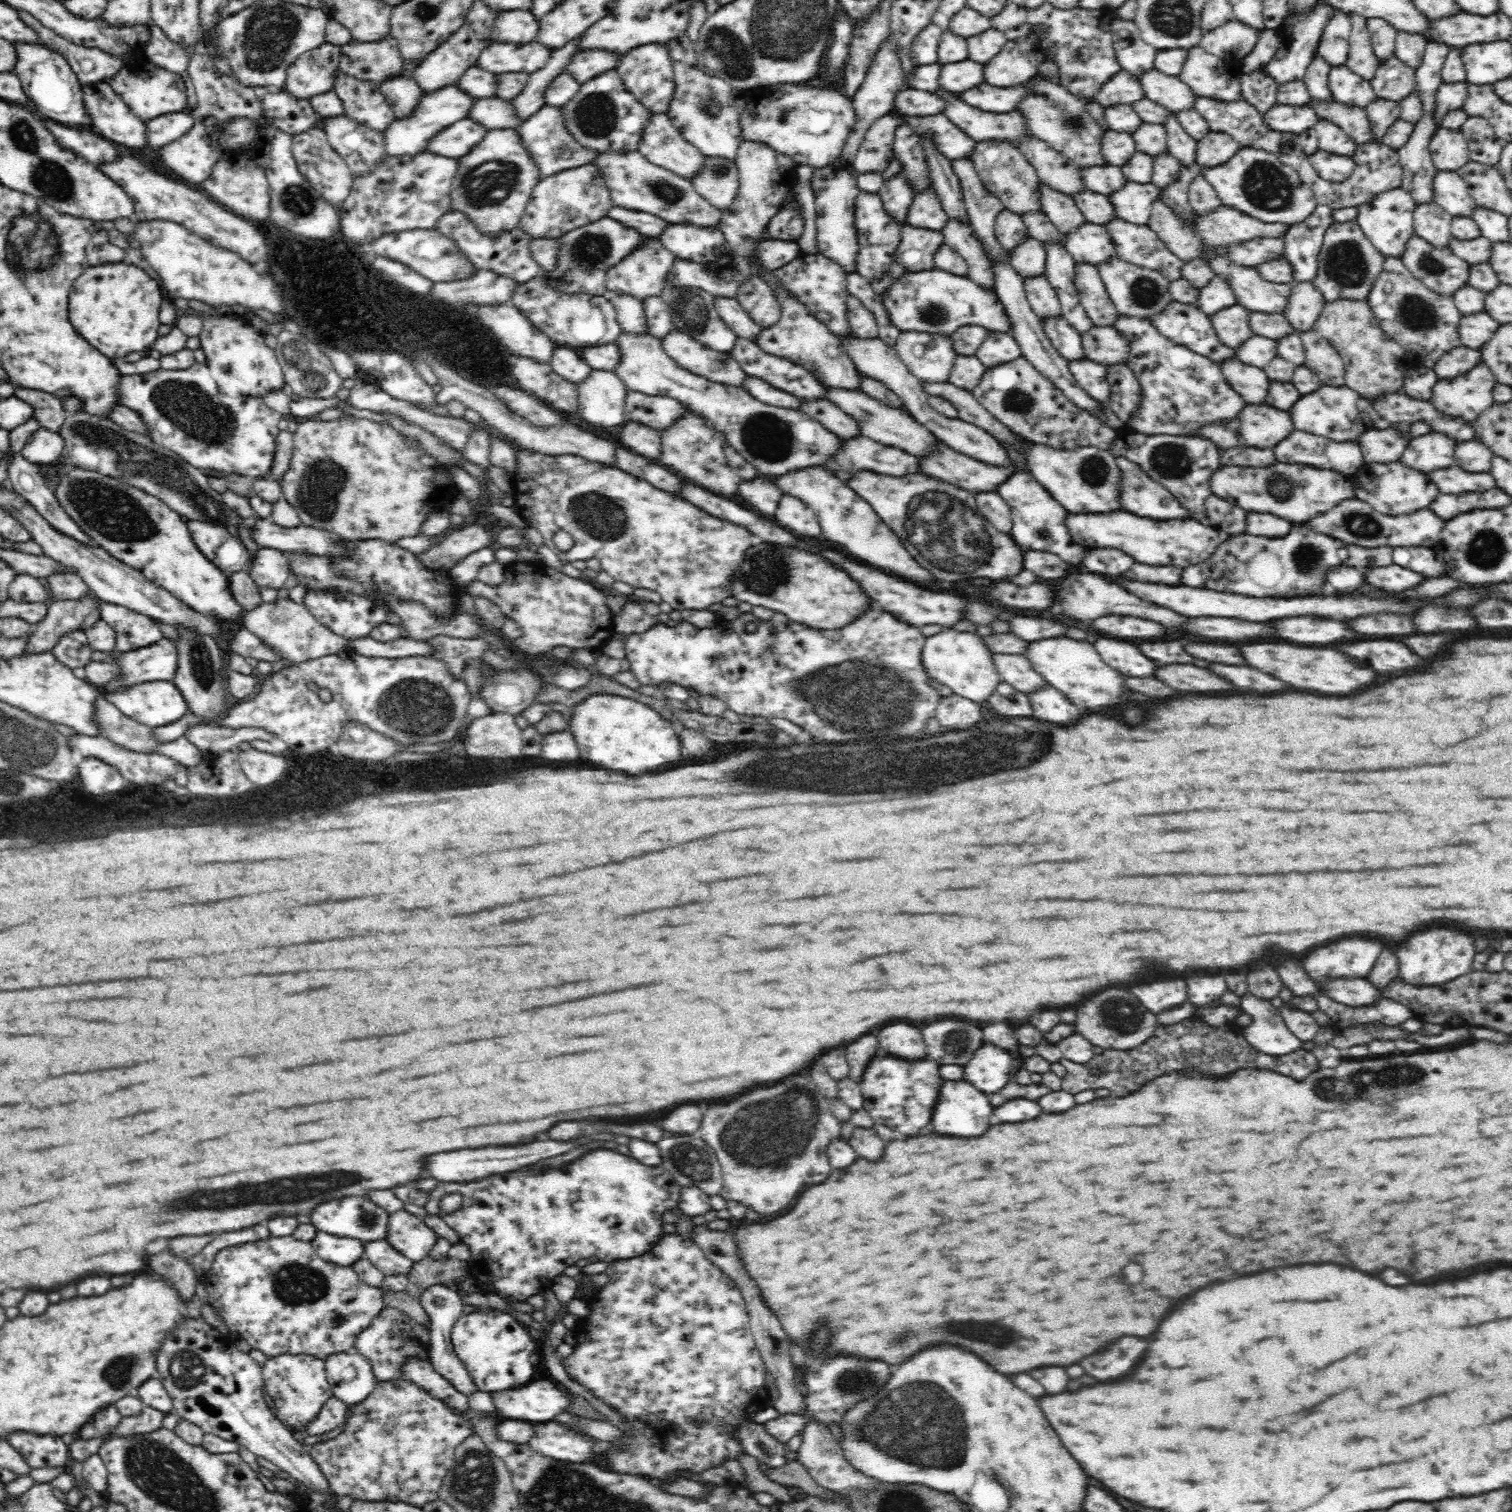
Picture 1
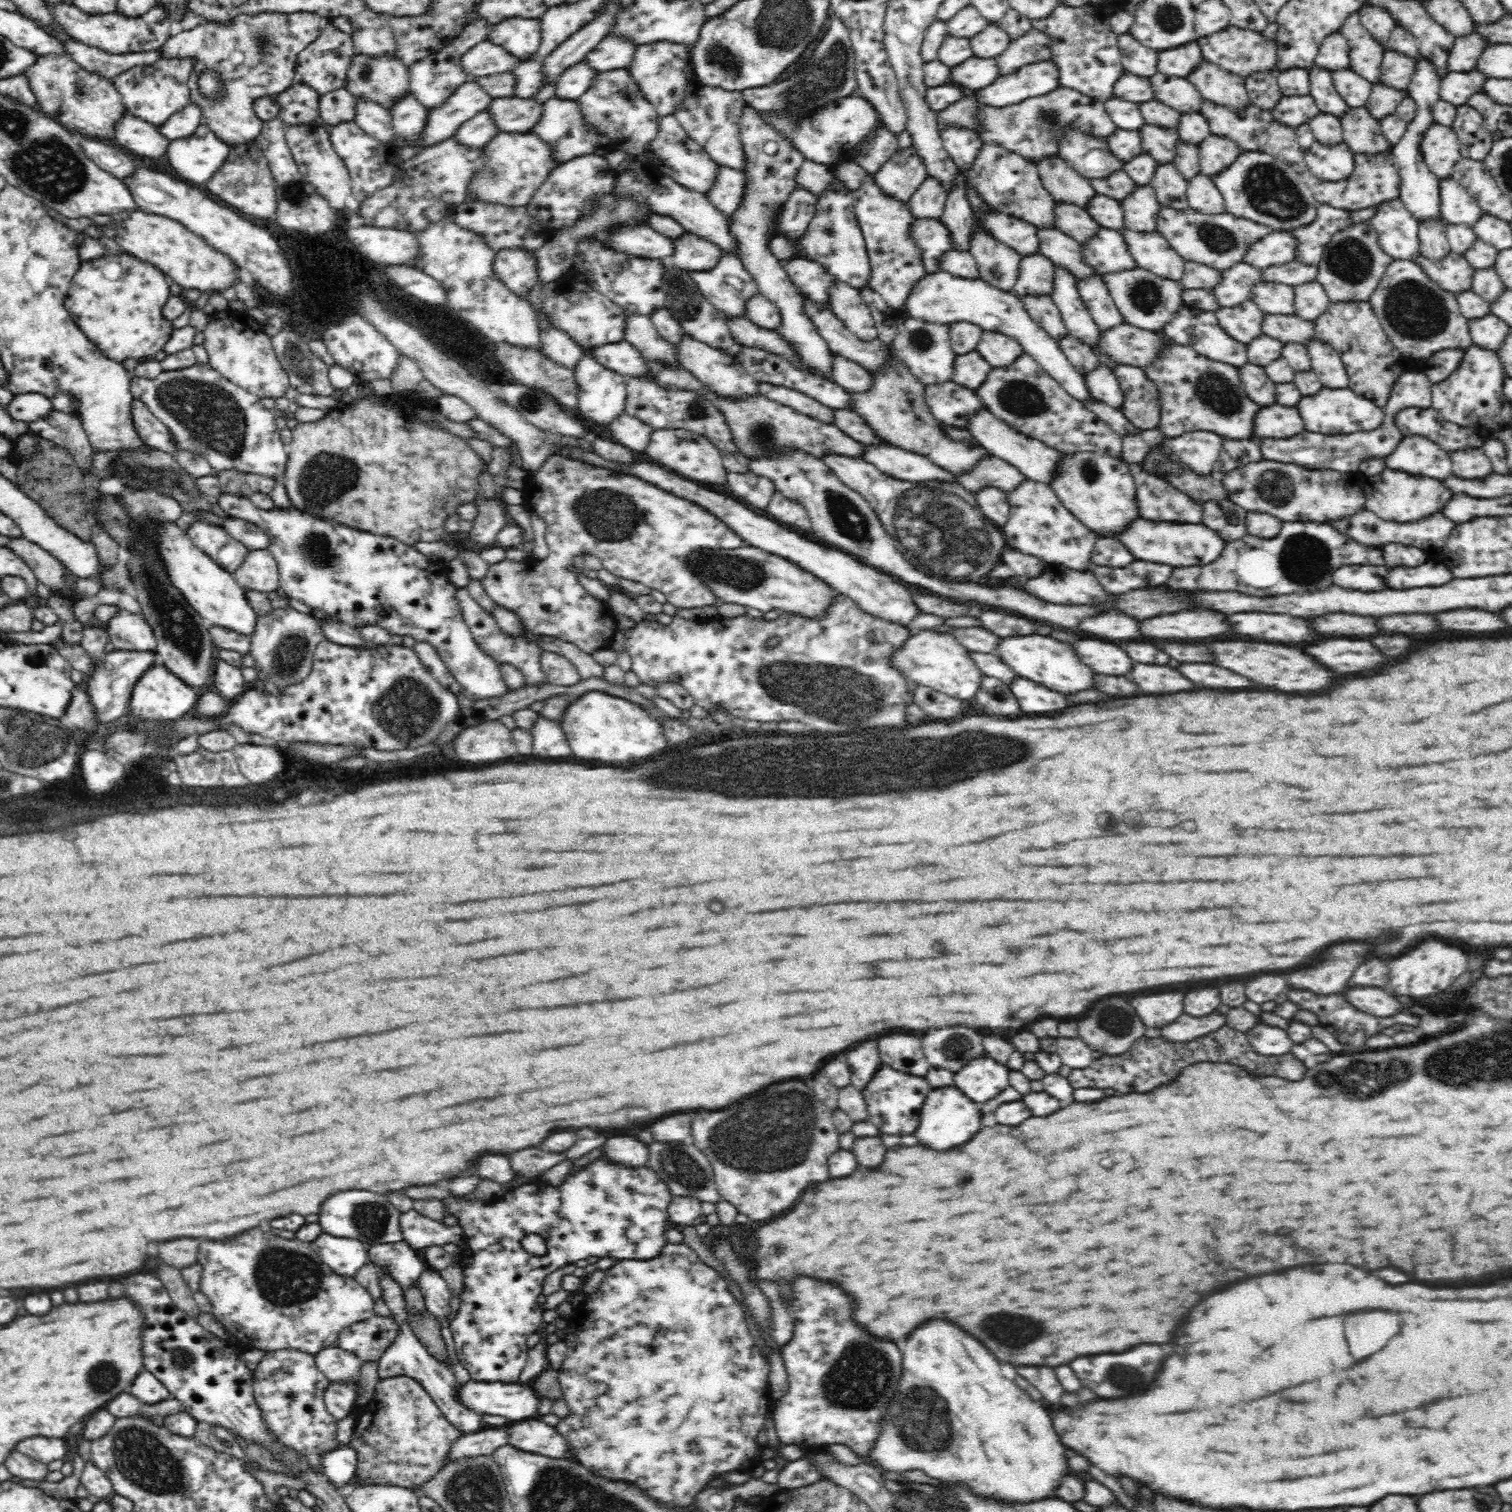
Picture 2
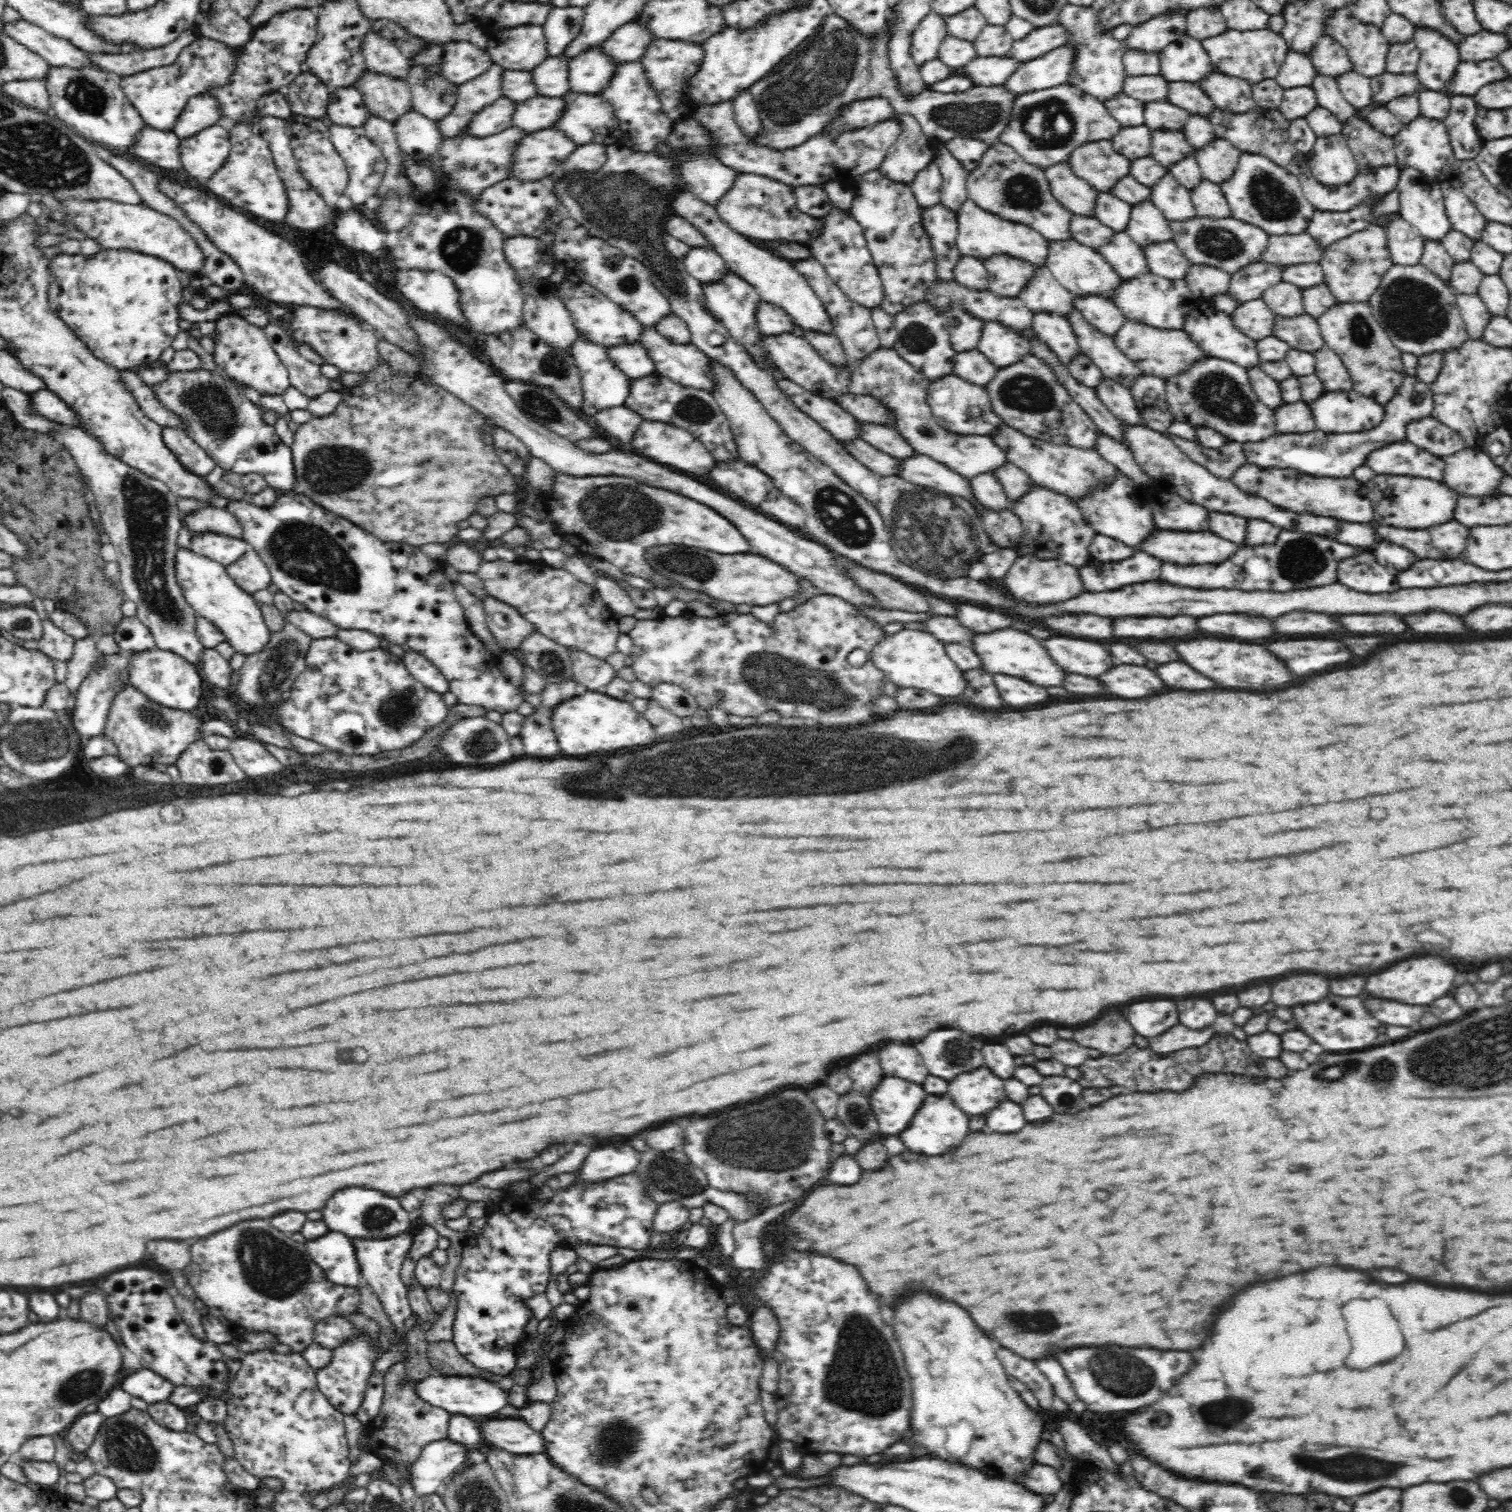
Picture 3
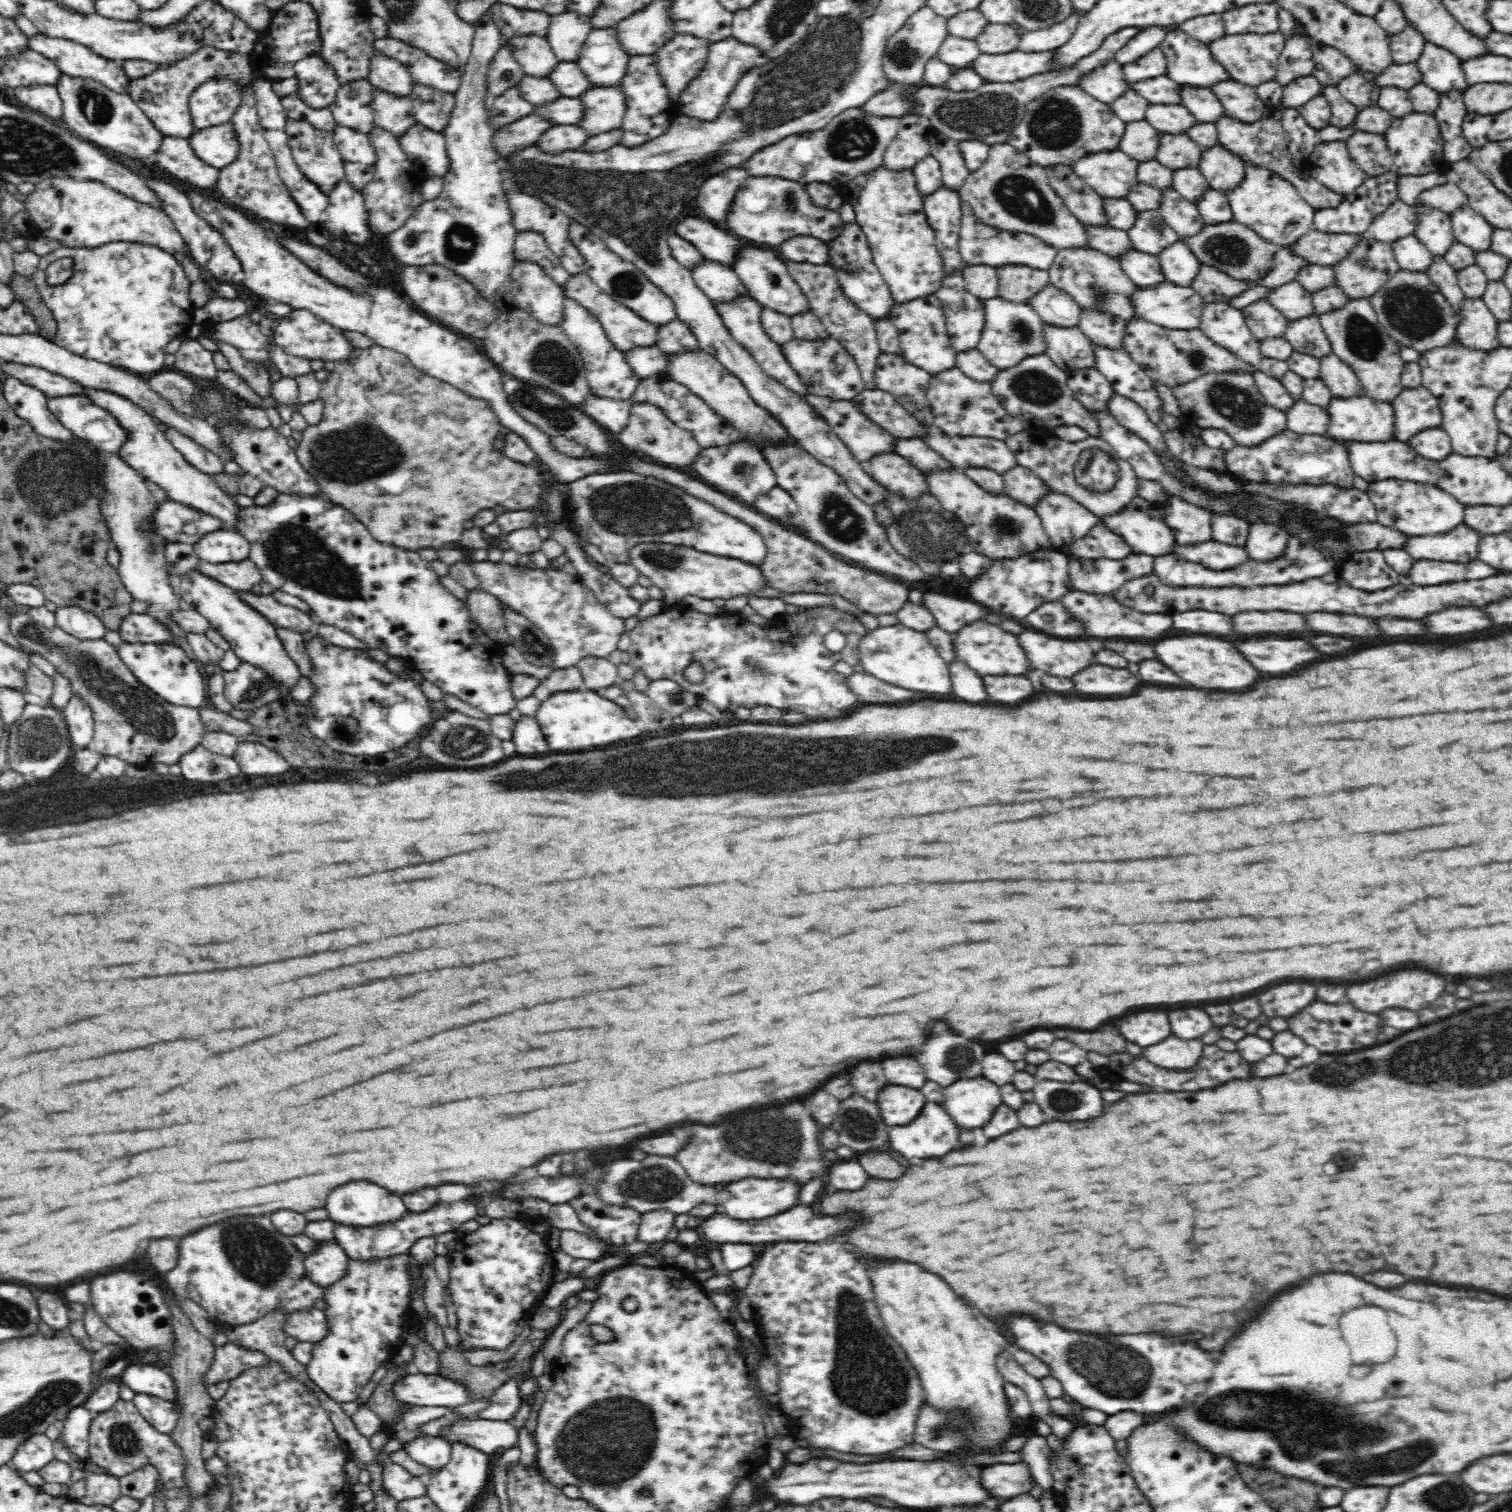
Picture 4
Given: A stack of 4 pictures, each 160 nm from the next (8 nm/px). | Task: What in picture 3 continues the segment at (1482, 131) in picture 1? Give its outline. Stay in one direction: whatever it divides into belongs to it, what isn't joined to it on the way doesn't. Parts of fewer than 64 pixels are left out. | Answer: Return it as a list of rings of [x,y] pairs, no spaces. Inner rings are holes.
[[[1455,94],[1449,95],[1449,101],[1447,115],[1442,121],[1448,131],[1454,159],[1474,159],[1484,143],[1473,127],[1474,115],[1477,111],[1474,99],[1468,95]]]

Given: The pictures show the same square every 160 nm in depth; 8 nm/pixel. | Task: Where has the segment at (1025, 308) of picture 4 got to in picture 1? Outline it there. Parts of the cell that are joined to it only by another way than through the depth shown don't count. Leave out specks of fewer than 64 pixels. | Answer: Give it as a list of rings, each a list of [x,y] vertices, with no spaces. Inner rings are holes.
[[[991,331],[975,355],[989,368],[1017,359],[1021,348],[1010,333]]]

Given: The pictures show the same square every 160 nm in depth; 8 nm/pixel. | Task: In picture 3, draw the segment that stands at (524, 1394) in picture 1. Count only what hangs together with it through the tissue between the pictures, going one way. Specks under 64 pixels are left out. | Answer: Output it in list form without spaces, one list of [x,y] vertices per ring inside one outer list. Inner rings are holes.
[[[432,1373],[430,1376],[417,1380],[413,1384],[416,1397],[426,1405],[447,1410],[451,1414],[494,1417],[501,1408],[509,1405],[508,1391],[498,1387],[498,1383],[483,1378],[472,1378],[463,1375],[442,1375]]]

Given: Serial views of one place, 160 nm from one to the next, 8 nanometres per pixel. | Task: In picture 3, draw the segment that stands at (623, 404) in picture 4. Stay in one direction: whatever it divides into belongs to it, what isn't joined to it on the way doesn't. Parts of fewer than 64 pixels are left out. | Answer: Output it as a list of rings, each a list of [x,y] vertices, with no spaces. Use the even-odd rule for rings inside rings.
[[[624,404],[597,410],[594,414],[594,420],[610,436],[614,436],[622,442],[630,442],[630,434],[634,434],[635,428],[641,421],[641,416]]]

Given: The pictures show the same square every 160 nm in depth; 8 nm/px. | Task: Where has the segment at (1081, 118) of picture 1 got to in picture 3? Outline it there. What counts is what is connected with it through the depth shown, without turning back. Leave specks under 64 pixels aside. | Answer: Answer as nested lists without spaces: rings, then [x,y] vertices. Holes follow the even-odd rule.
[[[1112,141],[1078,146],[1068,160],[1072,171],[1096,191],[1111,193],[1118,181],[1130,175],[1131,161],[1114,150]]]

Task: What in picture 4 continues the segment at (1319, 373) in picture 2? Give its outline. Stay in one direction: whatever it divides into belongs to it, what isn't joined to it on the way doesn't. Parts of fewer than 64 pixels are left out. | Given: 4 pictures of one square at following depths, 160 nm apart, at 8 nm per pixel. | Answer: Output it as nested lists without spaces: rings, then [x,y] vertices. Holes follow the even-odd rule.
[[[1334,353],[1320,358],[1322,374],[1320,378],[1326,382],[1334,398],[1354,398],[1366,396],[1366,391],[1358,379],[1354,369]]]

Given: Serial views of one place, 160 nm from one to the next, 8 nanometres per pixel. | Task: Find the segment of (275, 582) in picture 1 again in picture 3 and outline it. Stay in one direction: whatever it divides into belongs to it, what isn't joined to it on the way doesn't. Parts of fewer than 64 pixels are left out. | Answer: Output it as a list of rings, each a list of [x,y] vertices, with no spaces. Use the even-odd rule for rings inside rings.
[[[250,548],[240,560],[229,564],[226,568],[228,576],[248,594],[267,589],[271,576],[267,566],[257,557],[255,549]]]

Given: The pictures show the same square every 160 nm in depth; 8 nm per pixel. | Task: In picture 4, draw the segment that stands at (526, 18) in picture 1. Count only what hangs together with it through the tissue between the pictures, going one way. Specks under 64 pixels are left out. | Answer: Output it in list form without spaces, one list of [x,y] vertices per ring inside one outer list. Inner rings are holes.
[[[526,36],[522,38],[503,38],[514,45],[514,57],[522,65],[528,76],[548,77],[558,66],[558,57],[546,38]]]

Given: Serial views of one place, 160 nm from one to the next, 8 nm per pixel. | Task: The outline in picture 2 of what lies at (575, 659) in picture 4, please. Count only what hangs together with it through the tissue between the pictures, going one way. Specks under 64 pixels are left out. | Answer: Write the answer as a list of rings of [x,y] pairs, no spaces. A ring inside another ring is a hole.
[[[557,454],[550,455],[542,469],[535,475],[529,475],[526,486],[521,491],[527,500],[528,507],[535,509],[547,524],[545,540],[549,554],[544,560],[528,559],[516,562],[506,558],[496,564],[489,564],[480,582],[496,605],[514,611],[522,619],[526,637],[514,639],[504,634],[498,628],[491,613],[484,610],[470,596],[466,587],[458,587],[455,593],[464,620],[481,650],[502,665],[511,664],[518,668],[524,675],[525,682],[530,686],[542,686],[547,682],[539,662],[542,650],[536,647],[536,640],[540,638],[540,635],[550,635],[575,644],[580,650],[591,655],[597,650],[609,648],[617,630],[614,623],[615,613],[607,602],[588,593],[578,582],[578,573],[569,570],[568,567],[573,565],[574,557],[594,555],[602,561],[606,570],[617,577],[635,580],[652,589],[660,590],[666,596],[667,602],[672,603],[678,609],[702,608],[714,604],[717,596],[687,569],[685,560],[689,552],[700,548],[732,550],[746,546],[745,540],[736,531],[724,524],[722,520],[718,520],[708,510],[696,506],[694,502],[672,496],[634,476],[614,474],[611,470],[588,467],[588,465],[578,466],[578,462],[568,462]],[[544,590],[556,590],[563,600],[562,604],[556,602],[550,606],[548,598],[544,598]]]

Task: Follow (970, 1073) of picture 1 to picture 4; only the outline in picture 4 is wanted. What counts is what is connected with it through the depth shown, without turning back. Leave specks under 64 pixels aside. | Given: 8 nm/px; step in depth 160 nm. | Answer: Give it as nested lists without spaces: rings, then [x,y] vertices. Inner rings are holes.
[[[984,1078],[958,1080],[943,1090],[942,1106],[958,1130],[982,1128],[1002,1104],[1000,1088]]]

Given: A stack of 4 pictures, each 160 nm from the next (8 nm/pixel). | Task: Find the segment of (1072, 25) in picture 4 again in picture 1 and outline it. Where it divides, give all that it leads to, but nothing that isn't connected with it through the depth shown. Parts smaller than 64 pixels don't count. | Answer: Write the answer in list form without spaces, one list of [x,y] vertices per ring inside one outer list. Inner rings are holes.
[[[1028,33],[1025,37],[1018,37],[1008,41],[1004,48],[992,60],[984,63],[986,82],[994,86],[1014,86],[1018,83],[1026,83],[1038,73],[1038,66],[1046,62],[1047,56],[1043,53],[1036,34]]]

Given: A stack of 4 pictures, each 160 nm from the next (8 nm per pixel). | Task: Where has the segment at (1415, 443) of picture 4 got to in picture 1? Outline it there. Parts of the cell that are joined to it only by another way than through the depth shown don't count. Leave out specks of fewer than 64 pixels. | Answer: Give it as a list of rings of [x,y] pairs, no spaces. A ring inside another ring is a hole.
[[[1401,391],[1388,394],[1372,402],[1374,409],[1391,424],[1414,424],[1424,422],[1430,433],[1454,438],[1454,443],[1475,441],[1475,430],[1471,423],[1448,417],[1430,401],[1408,398]]]

